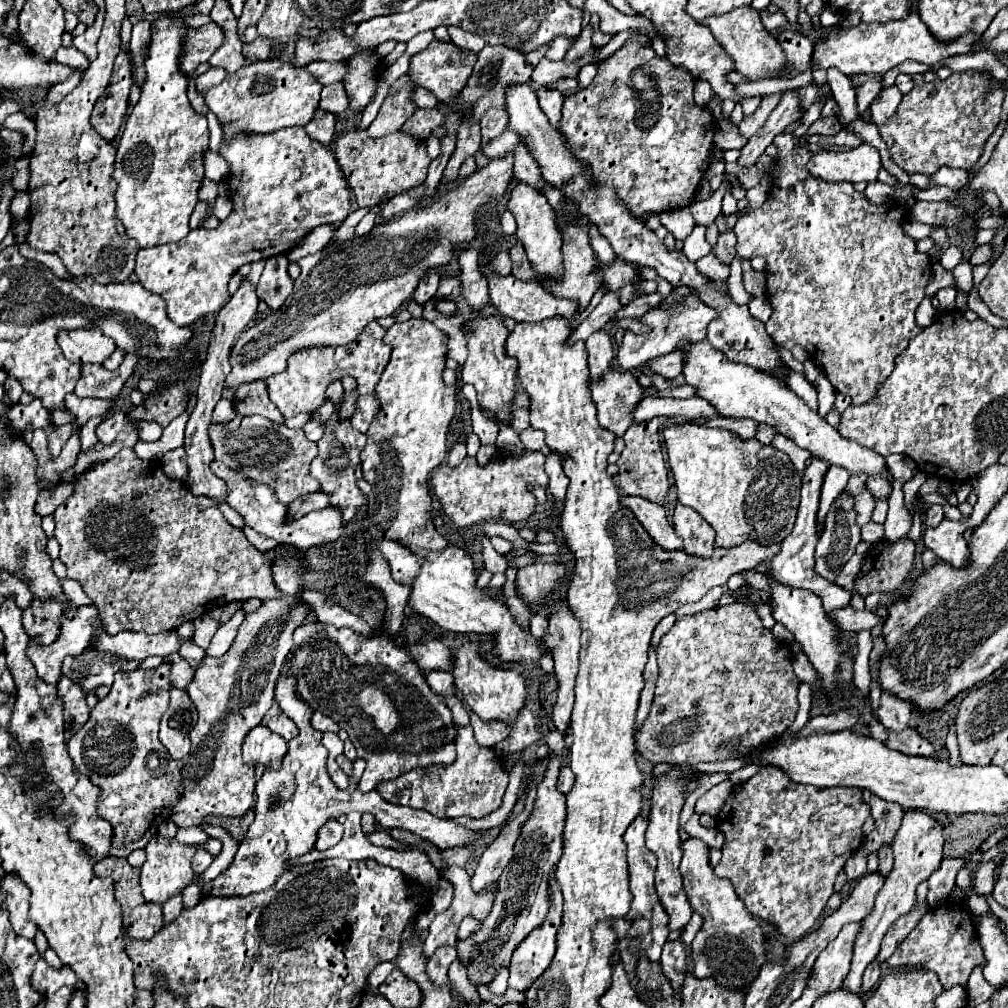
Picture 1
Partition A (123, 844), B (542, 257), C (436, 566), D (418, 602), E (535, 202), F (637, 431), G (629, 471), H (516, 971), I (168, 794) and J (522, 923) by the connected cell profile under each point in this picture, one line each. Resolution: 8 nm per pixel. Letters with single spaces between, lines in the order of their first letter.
A I
B E
C D
F G
H
J

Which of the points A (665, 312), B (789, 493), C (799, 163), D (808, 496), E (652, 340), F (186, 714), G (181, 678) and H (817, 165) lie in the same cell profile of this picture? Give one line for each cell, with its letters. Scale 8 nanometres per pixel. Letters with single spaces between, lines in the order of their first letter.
A E
B
C
D
F
G
H

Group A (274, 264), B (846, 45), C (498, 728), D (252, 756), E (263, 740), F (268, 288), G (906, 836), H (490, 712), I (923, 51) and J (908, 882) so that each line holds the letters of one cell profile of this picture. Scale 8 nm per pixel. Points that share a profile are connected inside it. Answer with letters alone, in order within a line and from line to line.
A F
B I
C
D E
G J
H

